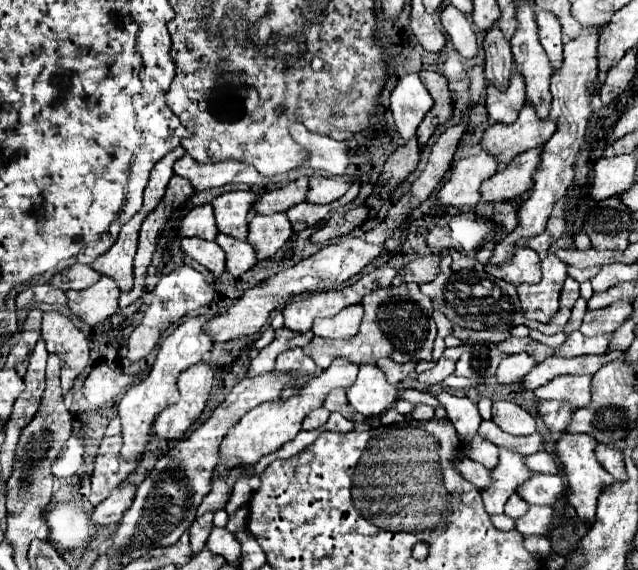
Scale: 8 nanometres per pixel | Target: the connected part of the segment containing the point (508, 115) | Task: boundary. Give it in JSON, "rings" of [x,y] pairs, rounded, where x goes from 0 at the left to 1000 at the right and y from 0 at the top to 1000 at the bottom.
{"rings":[[[806,126],[799,151],[787,161],[777,158],[774,151],[765,147],[762,154],[762,189],[768,207],[787,218],[803,218],[812,207],[812,196],[824,182],[824,154],[821,154],[821,137],[818,130]]]}

